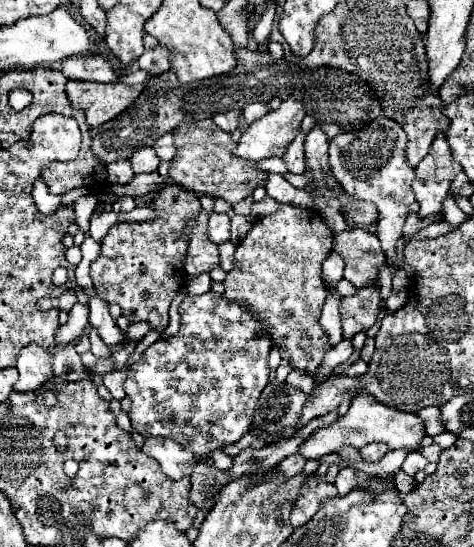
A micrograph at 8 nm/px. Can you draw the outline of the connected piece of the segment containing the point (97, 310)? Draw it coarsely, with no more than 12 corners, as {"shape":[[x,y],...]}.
{"shape":[[89,296],[89,324],[107,346],[125,336],[101,296]]}

